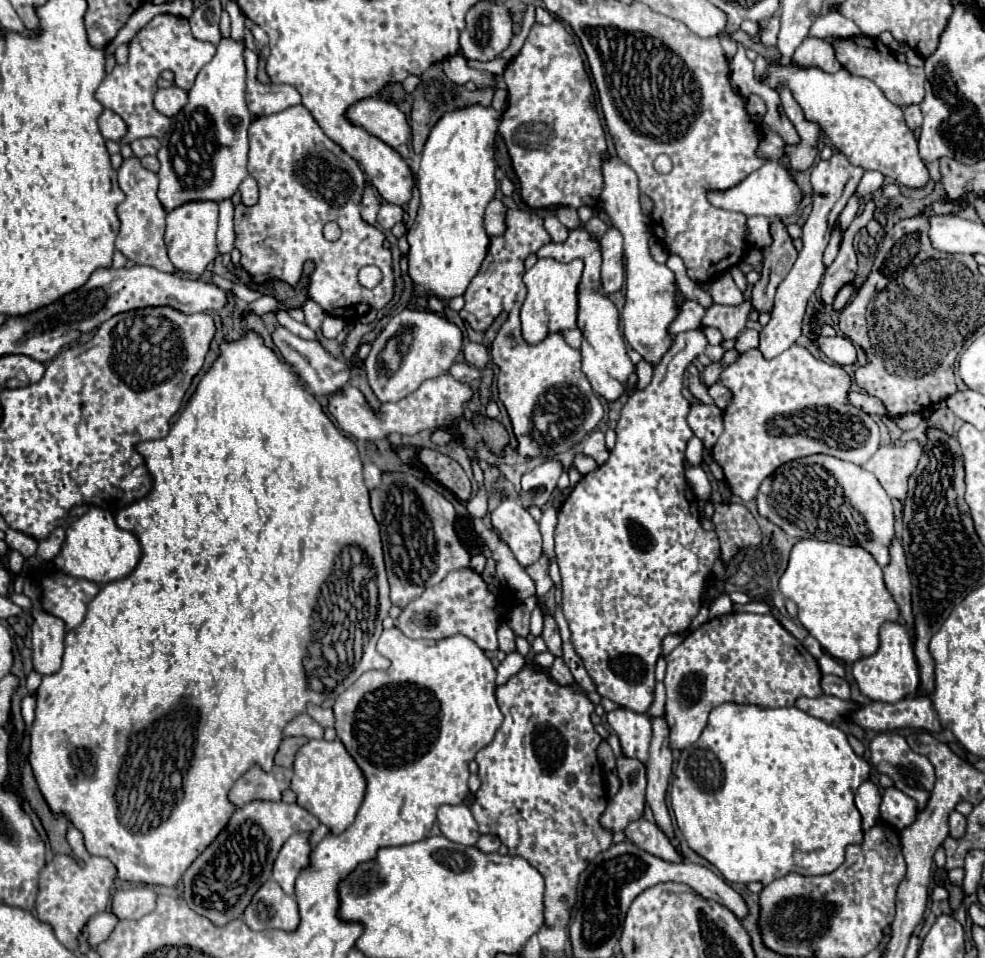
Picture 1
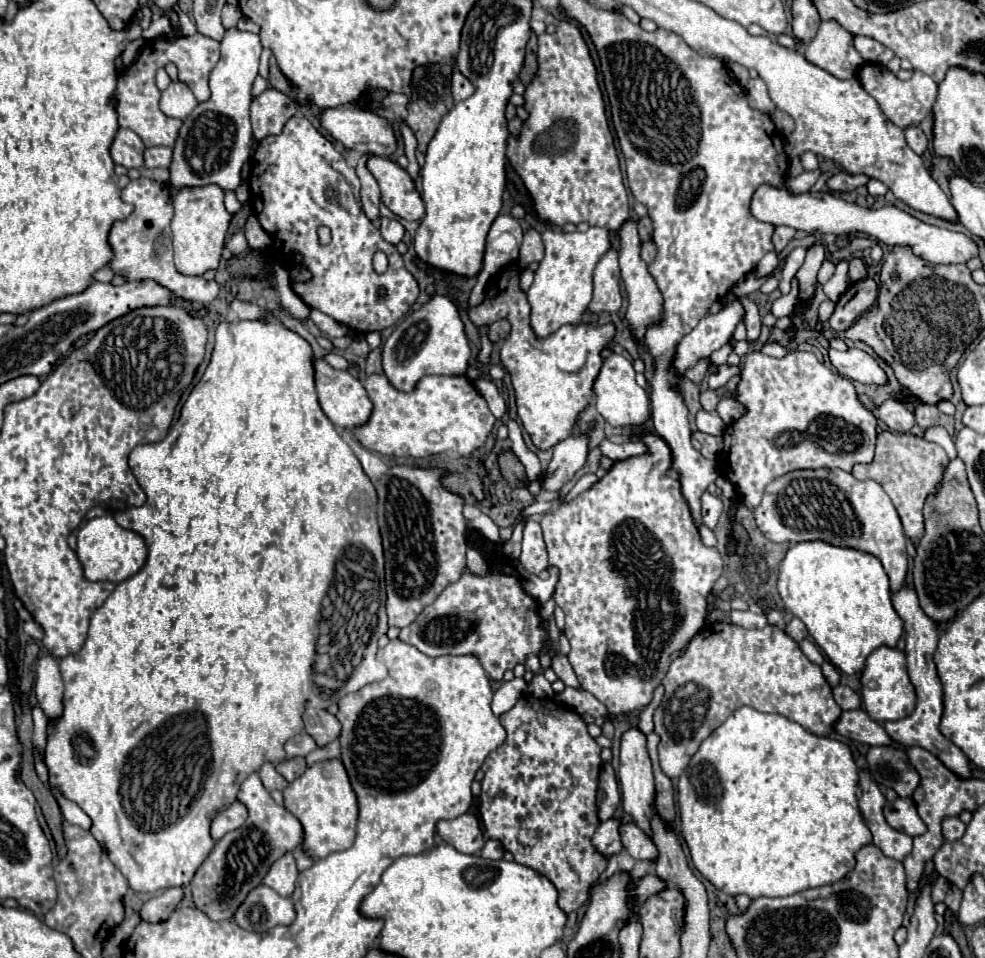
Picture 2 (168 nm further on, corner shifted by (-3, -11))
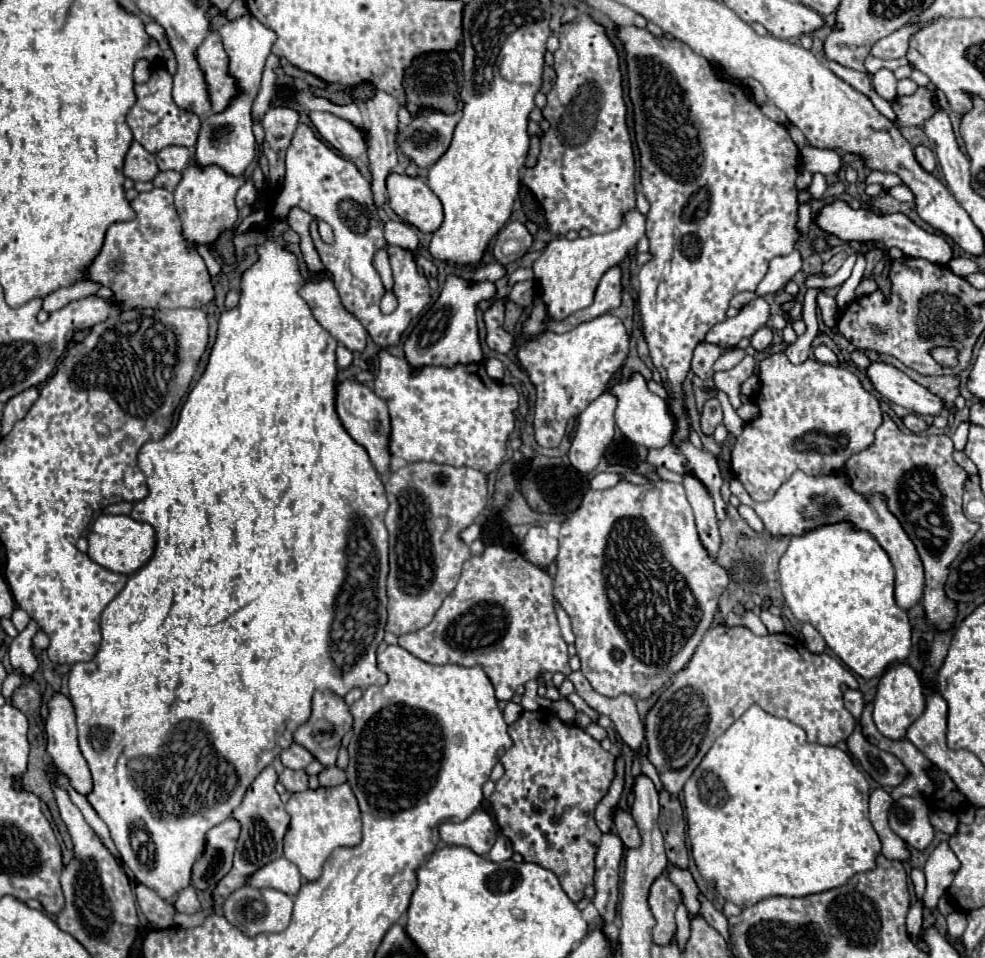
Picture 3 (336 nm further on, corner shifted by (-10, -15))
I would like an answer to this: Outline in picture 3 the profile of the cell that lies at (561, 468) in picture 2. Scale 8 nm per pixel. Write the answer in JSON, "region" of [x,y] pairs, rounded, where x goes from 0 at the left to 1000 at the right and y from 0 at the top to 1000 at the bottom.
{"region":[[[614,407],[588,432],[588,445],[576,474],[580,484],[588,493],[602,493],[616,463],[622,459],[624,426],[626,415],[618,407]]]}

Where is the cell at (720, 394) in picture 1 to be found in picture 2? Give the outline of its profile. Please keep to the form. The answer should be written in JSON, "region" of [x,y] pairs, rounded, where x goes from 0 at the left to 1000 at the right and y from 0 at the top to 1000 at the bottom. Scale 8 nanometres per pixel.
{"region":[[[733,415],[729,420],[727,430],[735,438],[735,443],[743,443],[743,441],[747,441],[755,432],[755,424],[749,418],[745,418],[745,415]]]}

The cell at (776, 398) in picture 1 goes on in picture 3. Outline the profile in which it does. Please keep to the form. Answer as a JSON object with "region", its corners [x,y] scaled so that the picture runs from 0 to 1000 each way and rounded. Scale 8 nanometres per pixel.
{"region":[[[793,367],[781,372],[771,380],[771,397],[773,407],[764,418],[773,426],[773,432],[769,438],[756,443],[742,472],[744,497],[756,507],[756,511],[766,524],[783,522],[793,509],[793,505],[799,503],[807,491],[815,491],[823,497],[846,495],[856,489],[858,480],[864,474],[886,463],[888,447],[894,443],[892,418],[874,403],[872,395],[864,386],[834,380],[829,376],[819,376],[807,382]]]}

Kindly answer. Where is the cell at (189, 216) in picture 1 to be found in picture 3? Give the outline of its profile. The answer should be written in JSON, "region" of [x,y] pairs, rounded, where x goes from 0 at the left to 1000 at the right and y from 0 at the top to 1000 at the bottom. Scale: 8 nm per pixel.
{"region":[[[198,167],[184,180],[184,190],[178,196],[178,219],[186,232],[186,244],[192,255],[214,255],[226,240],[232,240],[241,232],[239,203],[247,194],[247,186],[230,182],[226,175],[214,171],[204,173]]]}

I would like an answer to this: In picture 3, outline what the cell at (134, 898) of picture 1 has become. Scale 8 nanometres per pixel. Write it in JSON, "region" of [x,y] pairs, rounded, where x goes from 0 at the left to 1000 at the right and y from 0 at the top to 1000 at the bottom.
{"region":[[[188,927],[188,929],[184,929],[182,931],[182,937],[180,937],[180,942],[178,942],[178,948],[180,948],[180,952],[188,952],[188,954],[198,954],[198,952],[202,952],[202,939],[200,939],[200,931],[198,931],[198,927]]]}

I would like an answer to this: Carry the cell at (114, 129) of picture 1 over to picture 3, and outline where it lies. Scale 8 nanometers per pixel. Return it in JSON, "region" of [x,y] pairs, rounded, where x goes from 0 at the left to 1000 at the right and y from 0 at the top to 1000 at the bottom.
{"region":[[[135,148],[135,152],[131,154],[129,163],[127,163],[127,184],[133,186],[135,190],[145,188],[151,190],[161,182],[157,163],[153,159],[149,159],[141,148]]]}

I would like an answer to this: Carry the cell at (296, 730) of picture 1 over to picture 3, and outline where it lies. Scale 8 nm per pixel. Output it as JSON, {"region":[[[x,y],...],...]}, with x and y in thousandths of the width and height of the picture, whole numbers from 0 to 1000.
{"region":[[[295,777],[291,783],[285,785],[285,795],[289,802],[295,804],[310,804],[316,797],[318,789],[304,777]]]}

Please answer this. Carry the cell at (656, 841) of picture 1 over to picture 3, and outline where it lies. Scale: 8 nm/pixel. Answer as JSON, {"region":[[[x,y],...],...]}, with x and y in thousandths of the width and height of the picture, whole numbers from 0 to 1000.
{"region":[[[624,843],[622,850],[620,850],[620,854],[622,854],[622,860],[624,860],[626,871],[628,871],[628,875],[632,877],[632,881],[635,881],[637,885],[649,885],[651,873],[649,873],[649,866],[647,866],[645,856],[641,854],[641,850],[639,850],[637,846]]]}

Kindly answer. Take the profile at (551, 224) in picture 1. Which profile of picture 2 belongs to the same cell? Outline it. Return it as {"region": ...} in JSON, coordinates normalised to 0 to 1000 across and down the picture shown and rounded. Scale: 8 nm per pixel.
{"region":[[[554,240],[550,244],[554,265],[542,284],[542,294],[536,303],[536,315],[540,319],[538,340],[544,353],[556,353],[569,340],[587,340],[597,326],[601,313],[601,286],[607,271],[619,259],[619,242],[593,242],[593,257],[585,257],[585,242],[571,244],[571,240]]]}

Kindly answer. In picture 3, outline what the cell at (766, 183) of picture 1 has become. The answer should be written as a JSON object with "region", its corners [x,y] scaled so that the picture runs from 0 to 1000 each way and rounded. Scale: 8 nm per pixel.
{"region":[[[848,209],[846,213],[836,215],[836,219],[834,219],[834,223],[829,225],[827,232],[829,232],[829,236],[836,242],[846,244],[846,246],[850,246],[856,253],[862,253],[862,251],[872,251],[872,253],[896,251],[898,257],[903,257],[903,259],[911,257],[923,269],[937,269],[937,271],[943,271],[947,276],[961,276],[968,269],[965,257],[961,255],[961,251],[957,246],[943,244],[943,242],[935,240],[919,223],[903,223],[903,225],[896,225],[896,223],[886,221],[886,219],[876,219],[876,217],[866,219],[858,211]]]}

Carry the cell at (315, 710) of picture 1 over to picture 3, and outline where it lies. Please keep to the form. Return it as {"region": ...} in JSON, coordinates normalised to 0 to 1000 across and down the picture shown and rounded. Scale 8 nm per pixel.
{"region":[[[330,720],[330,722],[320,722],[316,749],[310,756],[306,756],[297,766],[297,772],[302,777],[306,777],[308,781],[312,781],[318,787],[318,791],[330,800],[330,804],[324,806],[324,818],[328,823],[336,823],[336,820],[344,820],[344,818],[352,816],[350,806],[340,800],[340,793],[342,793],[342,785],[346,781],[346,770],[356,760],[356,756],[358,756],[358,747],[356,747],[350,731],[336,720]]]}

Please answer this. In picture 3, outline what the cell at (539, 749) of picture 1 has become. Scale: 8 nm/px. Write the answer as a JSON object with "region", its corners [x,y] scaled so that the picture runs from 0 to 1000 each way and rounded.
{"region":[[[557,741],[531,743],[529,749],[517,758],[517,768],[521,779],[509,789],[513,808],[503,816],[503,827],[496,833],[505,860],[509,868],[521,879],[521,887],[527,889],[533,900],[545,900],[547,904],[559,908],[568,916],[574,933],[582,942],[588,942],[592,937],[594,925],[602,923],[602,898],[610,877],[610,866],[604,860],[602,848],[624,812],[626,789],[612,783],[610,777],[592,760],[584,756],[572,756]]]}

